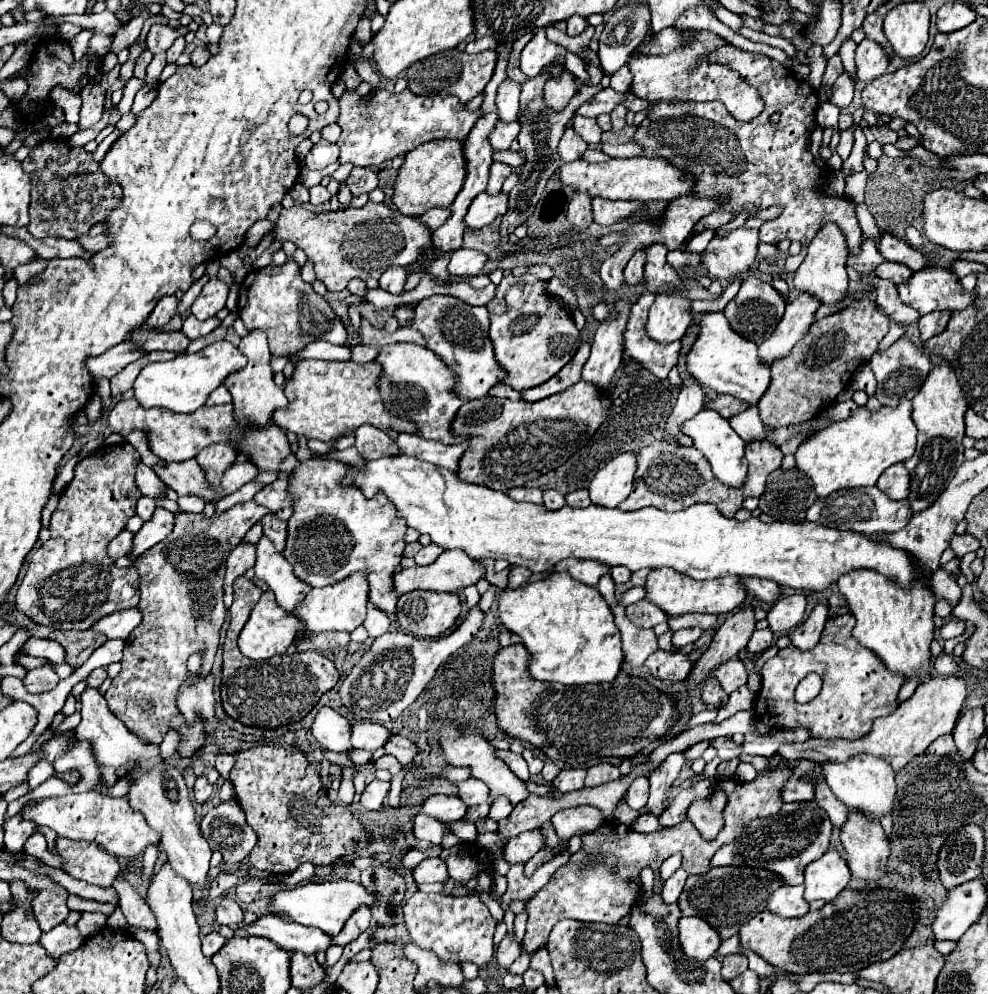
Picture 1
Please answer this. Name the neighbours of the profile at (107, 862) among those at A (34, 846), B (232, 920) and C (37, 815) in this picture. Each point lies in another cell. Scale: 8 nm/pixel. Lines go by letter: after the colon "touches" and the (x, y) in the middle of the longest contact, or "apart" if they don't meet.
A: touches (60, 857)
B: apart
C: touches (90, 841)

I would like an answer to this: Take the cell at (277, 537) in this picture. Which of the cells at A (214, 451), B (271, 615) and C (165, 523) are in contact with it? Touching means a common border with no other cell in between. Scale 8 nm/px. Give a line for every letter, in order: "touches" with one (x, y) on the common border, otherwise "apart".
A: apart
B: apart
C: apart

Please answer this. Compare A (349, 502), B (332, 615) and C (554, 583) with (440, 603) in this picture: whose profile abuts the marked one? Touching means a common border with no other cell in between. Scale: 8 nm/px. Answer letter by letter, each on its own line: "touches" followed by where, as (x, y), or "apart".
A: touches (396, 604)
B: apart
C: apart

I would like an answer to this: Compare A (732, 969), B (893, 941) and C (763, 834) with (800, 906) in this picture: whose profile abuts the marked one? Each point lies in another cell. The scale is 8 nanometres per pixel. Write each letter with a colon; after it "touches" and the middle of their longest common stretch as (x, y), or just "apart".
A: apart
B: touches (784, 916)
C: touches (792, 885)

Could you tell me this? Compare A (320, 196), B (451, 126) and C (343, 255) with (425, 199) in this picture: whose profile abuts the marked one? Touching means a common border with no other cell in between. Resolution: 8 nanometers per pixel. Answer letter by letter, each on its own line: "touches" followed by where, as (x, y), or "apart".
A: apart
B: touches (432, 140)
C: touches (405, 214)

